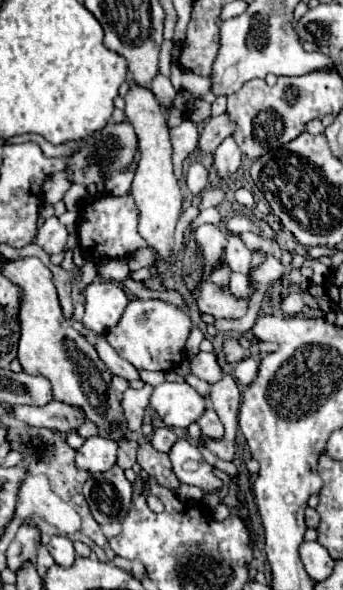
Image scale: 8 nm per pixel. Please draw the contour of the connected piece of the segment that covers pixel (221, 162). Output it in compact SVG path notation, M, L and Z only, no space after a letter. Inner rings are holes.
M229 136L215 150L215 154L213 154L213 168L217 170L219 180L225 184L229 180L229 176L237 172L239 166L241 166L241 150L235 144L235 140Z

